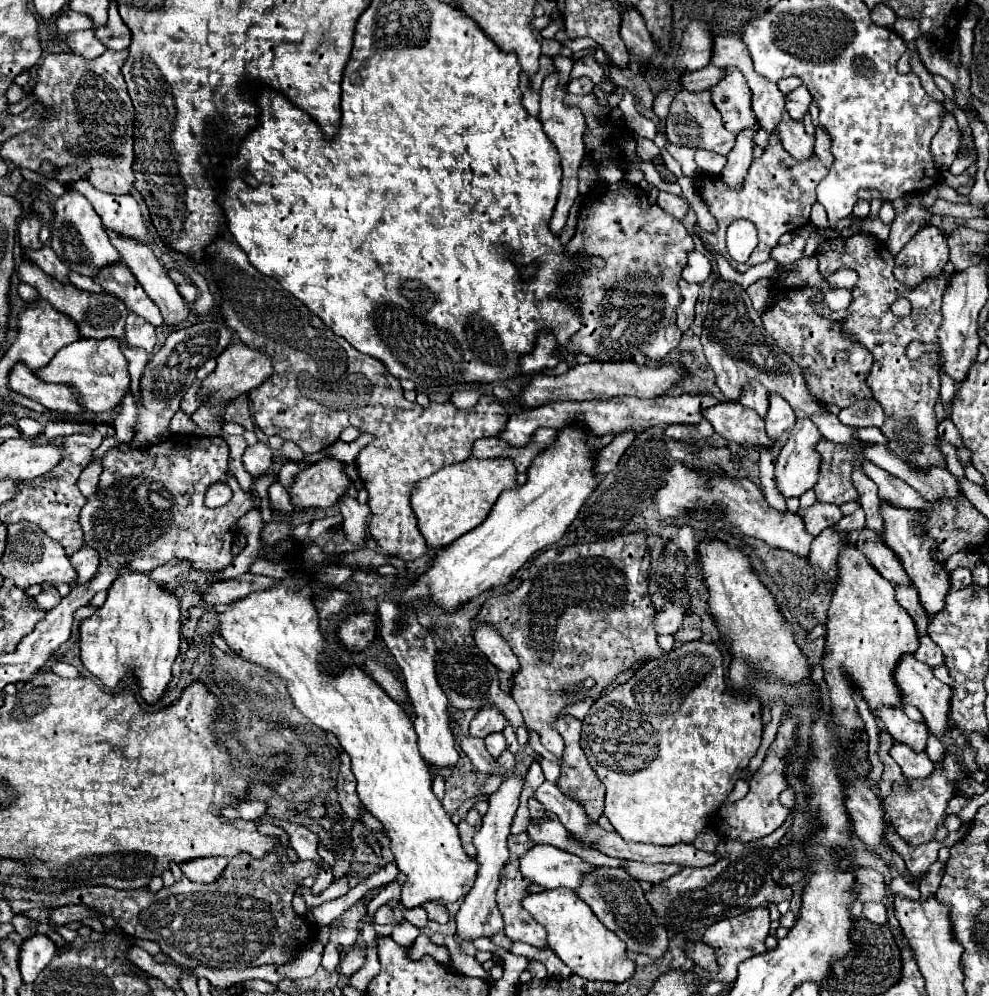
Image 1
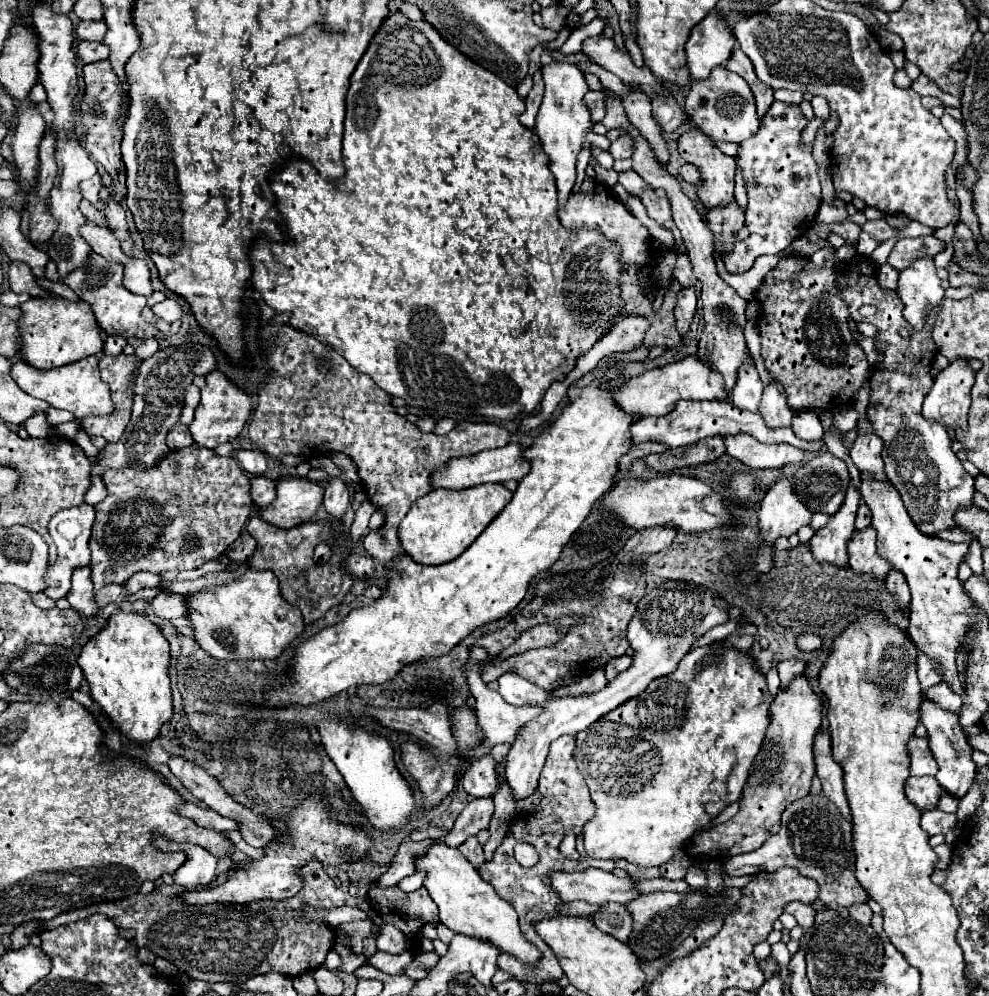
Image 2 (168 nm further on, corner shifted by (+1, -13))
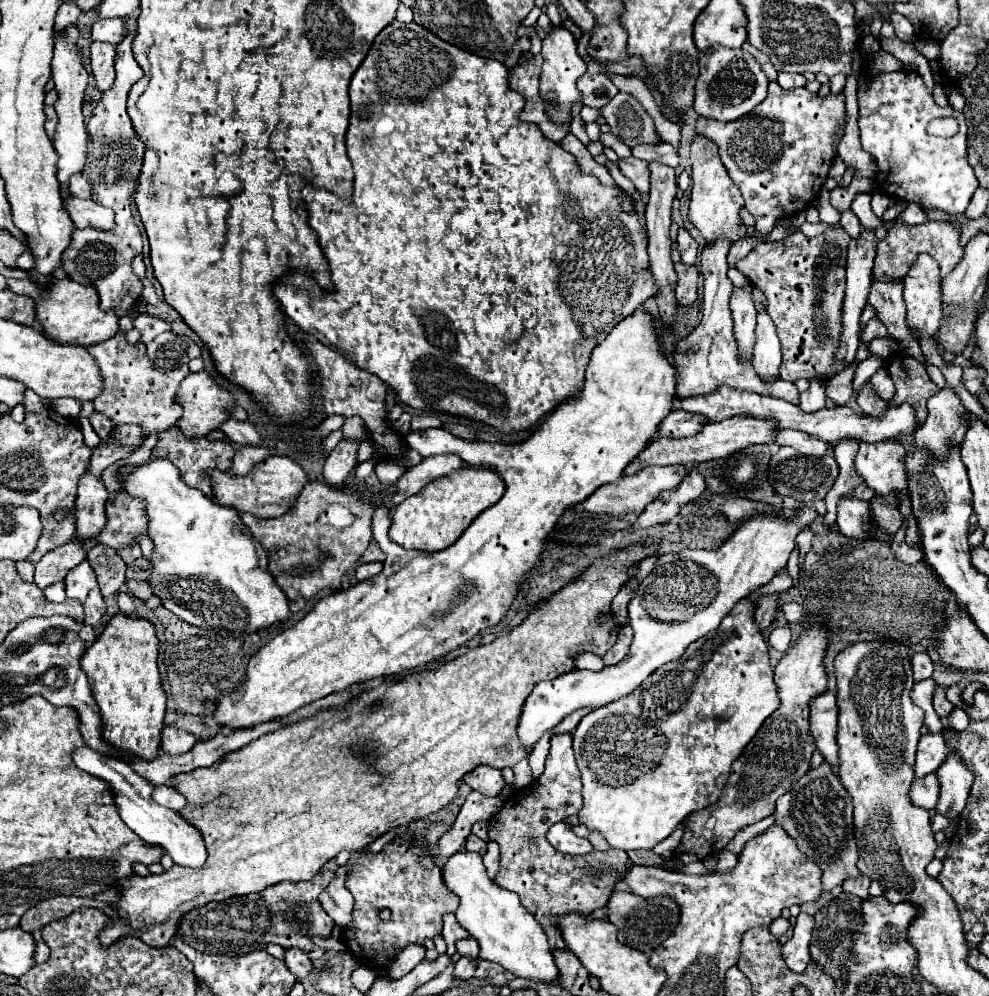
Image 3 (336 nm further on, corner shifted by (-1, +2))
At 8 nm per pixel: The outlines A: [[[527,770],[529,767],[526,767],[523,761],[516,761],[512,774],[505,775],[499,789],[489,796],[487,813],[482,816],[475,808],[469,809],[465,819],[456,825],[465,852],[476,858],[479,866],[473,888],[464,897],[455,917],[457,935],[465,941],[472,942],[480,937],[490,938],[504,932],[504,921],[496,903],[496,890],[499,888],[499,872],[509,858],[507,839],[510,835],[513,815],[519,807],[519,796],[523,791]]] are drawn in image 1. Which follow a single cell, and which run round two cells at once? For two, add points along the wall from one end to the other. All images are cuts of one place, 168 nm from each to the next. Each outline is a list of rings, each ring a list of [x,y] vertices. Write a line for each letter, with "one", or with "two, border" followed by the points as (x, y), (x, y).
A: two, border (482, 816), (479, 827), (472, 837), (476, 857)

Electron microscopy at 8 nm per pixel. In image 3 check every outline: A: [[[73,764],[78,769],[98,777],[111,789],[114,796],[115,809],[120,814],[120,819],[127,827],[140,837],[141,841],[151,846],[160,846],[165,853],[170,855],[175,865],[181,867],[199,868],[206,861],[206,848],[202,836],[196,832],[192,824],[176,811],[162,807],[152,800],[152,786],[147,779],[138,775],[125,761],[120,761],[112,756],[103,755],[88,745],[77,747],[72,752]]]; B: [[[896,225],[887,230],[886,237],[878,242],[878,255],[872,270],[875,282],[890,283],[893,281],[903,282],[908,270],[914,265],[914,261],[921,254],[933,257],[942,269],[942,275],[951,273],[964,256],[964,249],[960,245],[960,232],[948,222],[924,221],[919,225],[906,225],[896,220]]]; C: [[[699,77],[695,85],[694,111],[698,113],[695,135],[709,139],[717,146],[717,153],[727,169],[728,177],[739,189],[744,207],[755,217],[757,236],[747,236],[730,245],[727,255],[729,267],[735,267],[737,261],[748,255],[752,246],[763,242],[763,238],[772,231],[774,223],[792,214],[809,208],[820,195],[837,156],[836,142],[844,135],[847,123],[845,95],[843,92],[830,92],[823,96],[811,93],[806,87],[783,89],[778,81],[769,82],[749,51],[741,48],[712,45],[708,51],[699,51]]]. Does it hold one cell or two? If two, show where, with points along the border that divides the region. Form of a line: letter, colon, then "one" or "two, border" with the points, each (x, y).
A: one
B: one
C: two, border (769, 82), (765, 97), (738, 118), (723, 122), (716, 118), (699, 117)

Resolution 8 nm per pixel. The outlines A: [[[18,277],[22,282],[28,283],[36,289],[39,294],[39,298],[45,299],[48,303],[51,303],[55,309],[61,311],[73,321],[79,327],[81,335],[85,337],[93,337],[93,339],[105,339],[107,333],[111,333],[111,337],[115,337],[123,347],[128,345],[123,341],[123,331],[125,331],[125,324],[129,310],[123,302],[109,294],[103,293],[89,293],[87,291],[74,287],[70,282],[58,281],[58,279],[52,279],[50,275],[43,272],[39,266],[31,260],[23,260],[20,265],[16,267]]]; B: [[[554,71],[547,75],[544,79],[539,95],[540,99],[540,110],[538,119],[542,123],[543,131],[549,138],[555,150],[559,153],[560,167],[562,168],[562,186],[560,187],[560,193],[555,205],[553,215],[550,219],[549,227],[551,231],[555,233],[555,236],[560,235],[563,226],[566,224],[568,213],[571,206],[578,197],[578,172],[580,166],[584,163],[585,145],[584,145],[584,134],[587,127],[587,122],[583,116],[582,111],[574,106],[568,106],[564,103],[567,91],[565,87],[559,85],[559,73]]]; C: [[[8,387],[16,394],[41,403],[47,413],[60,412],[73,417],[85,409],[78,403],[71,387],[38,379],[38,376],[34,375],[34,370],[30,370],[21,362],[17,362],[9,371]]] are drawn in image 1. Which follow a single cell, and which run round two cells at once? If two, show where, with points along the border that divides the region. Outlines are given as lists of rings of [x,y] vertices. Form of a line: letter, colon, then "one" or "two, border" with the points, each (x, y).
A: one
B: one
C: one

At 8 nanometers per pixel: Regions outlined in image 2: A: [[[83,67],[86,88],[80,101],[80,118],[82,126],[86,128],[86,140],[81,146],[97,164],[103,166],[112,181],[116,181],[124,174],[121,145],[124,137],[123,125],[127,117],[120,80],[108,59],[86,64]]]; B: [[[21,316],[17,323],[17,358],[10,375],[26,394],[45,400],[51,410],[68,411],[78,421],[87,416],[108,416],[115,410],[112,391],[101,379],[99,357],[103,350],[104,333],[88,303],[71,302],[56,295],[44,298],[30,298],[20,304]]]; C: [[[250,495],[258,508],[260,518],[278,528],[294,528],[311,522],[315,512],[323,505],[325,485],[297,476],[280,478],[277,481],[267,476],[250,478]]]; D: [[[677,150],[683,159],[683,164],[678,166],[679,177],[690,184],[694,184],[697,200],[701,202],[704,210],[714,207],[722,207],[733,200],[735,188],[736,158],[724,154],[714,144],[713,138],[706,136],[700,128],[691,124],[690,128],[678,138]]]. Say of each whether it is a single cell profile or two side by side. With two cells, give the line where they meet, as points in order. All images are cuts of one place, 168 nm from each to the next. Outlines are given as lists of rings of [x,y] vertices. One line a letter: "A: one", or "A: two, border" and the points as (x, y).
A: one
B: two, border (99, 355), (92, 354), (51, 369), (38, 369), (21, 358), (17, 358)
C: two, border (277, 481), (275, 484), (275, 500), (269, 506), (258, 509)
D: two, border (684, 162), (692, 163), (700, 172), (701, 182), (695, 186)

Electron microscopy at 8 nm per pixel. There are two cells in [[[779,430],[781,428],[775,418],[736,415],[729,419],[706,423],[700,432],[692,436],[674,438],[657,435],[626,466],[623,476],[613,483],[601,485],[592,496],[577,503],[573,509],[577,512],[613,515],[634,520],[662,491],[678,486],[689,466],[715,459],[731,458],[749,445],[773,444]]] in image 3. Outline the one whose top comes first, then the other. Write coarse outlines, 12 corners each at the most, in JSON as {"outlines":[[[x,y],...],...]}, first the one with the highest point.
{"outlines":[[[736,415],[692,436],[657,435],[623,476],[773,444],[775,418]],[[683,465],[651,466],[598,487],[577,512],[634,520]]]}

